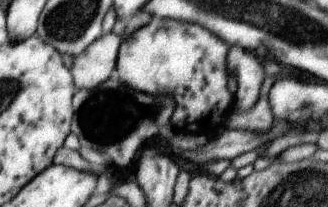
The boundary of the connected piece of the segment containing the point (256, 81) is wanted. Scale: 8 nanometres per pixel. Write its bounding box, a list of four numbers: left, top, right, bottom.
[228,46,264,111]

